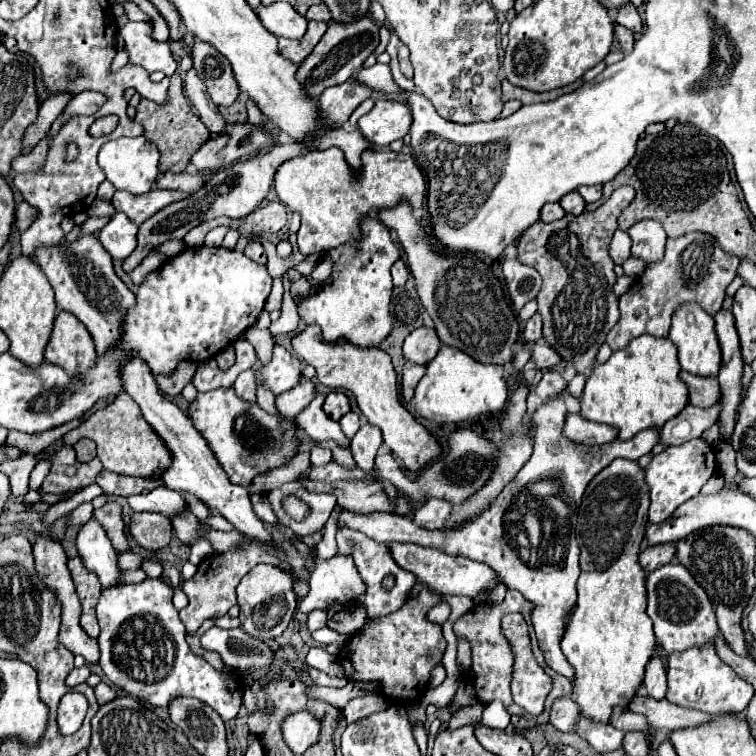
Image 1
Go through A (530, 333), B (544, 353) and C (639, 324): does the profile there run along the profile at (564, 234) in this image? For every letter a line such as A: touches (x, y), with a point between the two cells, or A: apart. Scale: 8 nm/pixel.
A: touches (542, 323)
B: touches (555, 349)
C: touches (615, 322)

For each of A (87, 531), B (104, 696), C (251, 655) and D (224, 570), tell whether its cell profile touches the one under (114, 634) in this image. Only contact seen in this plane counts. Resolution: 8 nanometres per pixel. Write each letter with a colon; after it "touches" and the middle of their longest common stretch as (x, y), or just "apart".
A: touches (112, 587)
B: touches (113, 686)
C: touches (232, 668)
D: touches (181, 622)

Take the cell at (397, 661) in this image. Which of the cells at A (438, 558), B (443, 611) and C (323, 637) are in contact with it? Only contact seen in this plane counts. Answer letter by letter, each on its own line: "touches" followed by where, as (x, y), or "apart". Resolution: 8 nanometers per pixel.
A: touches (433, 592)
B: touches (427, 612)
C: touches (347, 641)

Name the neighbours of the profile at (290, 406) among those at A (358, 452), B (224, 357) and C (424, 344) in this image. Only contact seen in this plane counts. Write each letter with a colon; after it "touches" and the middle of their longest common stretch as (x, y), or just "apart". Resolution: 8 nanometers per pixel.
A: apart
B: apart
C: apart

